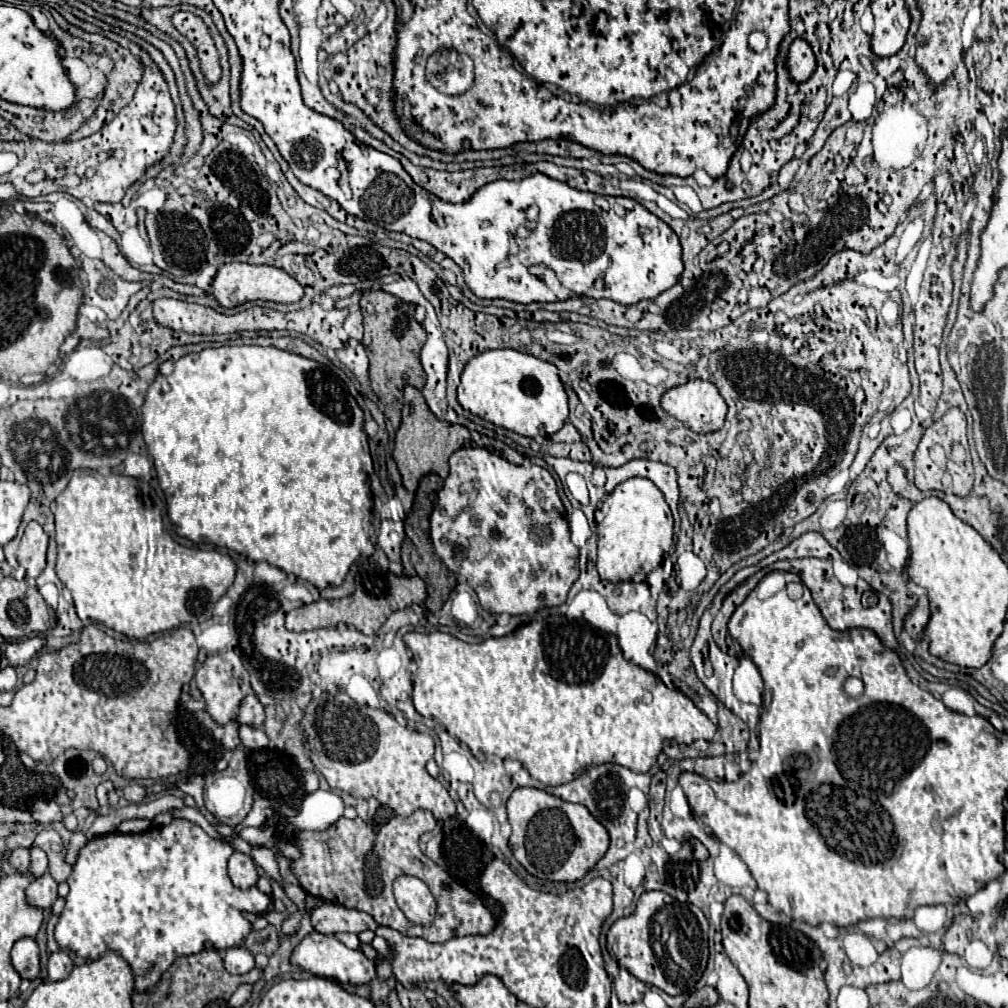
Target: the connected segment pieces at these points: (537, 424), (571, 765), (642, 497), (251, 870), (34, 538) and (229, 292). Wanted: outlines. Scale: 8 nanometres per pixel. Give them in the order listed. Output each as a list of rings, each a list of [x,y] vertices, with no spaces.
[[[513,348],[487,350],[485,354],[471,358],[461,372],[457,400],[465,410],[481,416],[483,420],[529,438],[548,437],[559,432],[569,416],[567,394],[557,368]]]
[[[555,616],[555,618],[547,618],[547,622],[543,620],[535,620],[529,624],[521,624],[517,630],[513,630],[507,636],[501,638],[487,638],[479,644],[467,644],[451,634],[445,632],[429,632],[429,634],[419,634],[419,632],[407,632],[403,636],[403,642],[407,644],[407,648],[413,654],[413,660],[417,665],[417,672],[413,676],[413,692],[412,702],[415,710],[423,716],[423,718],[435,718],[439,720],[447,732],[451,736],[455,736],[461,744],[465,744],[471,754],[477,760],[483,760],[485,756],[499,756],[499,758],[513,758],[519,760],[533,778],[537,778],[539,782],[545,782],[547,786],[559,786],[565,782],[571,782],[573,778],[577,778],[581,772],[585,772],[591,766],[597,764],[605,764],[605,762],[613,762],[613,764],[621,764],[633,772],[649,772],[649,768],[657,762],[659,752],[663,750],[663,744],[667,740],[676,744],[691,744],[695,740],[713,740],[717,728],[715,724],[679,690],[675,688],[667,688],[661,678],[657,678],[655,674],[643,670],[641,666],[635,666],[633,662],[627,662],[621,654],[621,648],[617,646],[617,640],[607,634],[601,632],[599,628],[593,628],[589,622],[585,620],[569,620],[565,616]]]
[[[629,478],[629,482],[621,482],[621,486],[617,486],[599,504],[599,510],[603,512],[603,520],[597,524],[597,570],[603,580],[629,580],[641,570],[648,575],[665,558],[671,561],[669,552],[673,546],[673,516],[665,496],[653,482],[647,478]]]
[[[233,852],[233,856],[229,858],[229,878],[241,890],[255,886],[259,876],[257,876],[257,868],[255,868],[255,862],[251,860],[251,856],[247,856],[243,852]]]
[[[29,522],[17,550],[19,566],[23,566],[31,578],[37,578],[45,568],[45,552],[47,552],[45,530],[37,522]]]
[[[229,262],[217,272],[213,280],[213,294],[217,302],[225,308],[235,308],[251,300],[271,300],[271,302],[289,304],[289,302],[299,302],[303,298],[303,286],[285,270],[275,268],[275,266],[267,266],[267,264],[253,266],[245,262]]]

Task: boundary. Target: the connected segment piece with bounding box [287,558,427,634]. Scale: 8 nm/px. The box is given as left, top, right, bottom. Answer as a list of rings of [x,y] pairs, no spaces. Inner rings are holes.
[[[361,560],[359,572],[355,576],[355,592],[351,596],[339,598],[339,600],[317,600],[307,606],[299,606],[287,614],[287,630],[293,632],[305,632],[305,630],[315,630],[323,626],[333,626],[337,622],[347,622],[353,624],[357,630],[363,634],[375,634],[387,620],[387,616],[399,608],[411,606],[413,602],[421,602],[427,598],[425,584],[421,578],[405,578],[405,576],[395,576],[389,570],[381,570],[377,564],[369,560]]]

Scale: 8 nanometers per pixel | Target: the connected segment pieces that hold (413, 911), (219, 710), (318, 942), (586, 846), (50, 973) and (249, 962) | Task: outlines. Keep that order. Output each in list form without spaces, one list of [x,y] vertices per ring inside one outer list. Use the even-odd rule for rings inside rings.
[[[399,876],[393,883],[393,892],[408,921],[422,926],[432,924],[436,902],[431,890],[419,878]]]
[[[233,652],[207,656],[207,660],[195,672],[195,682],[197,682],[197,688],[201,690],[201,694],[205,696],[205,702],[207,702],[205,710],[221,726],[227,724],[231,718],[237,716],[239,704],[245,698],[243,690],[251,690],[251,686],[249,686],[249,674],[243,668],[241,658],[237,658],[237,654],[233,654]]]
[[[311,932],[307,938],[301,940],[301,944],[295,948],[291,954],[291,962],[299,964],[303,970],[315,974],[315,976],[325,976],[333,978],[337,982],[351,982],[351,984],[367,984],[371,978],[375,978],[376,963],[369,958],[365,958],[363,952],[359,950],[349,950],[343,942],[339,942],[335,936],[325,936],[319,932]]]
[[[517,788],[507,800],[507,814],[513,828],[509,838],[513,856],[529,874],[537,878],[575,882],[583,878],[609,848],[607,828],[595,820],[585,806],[565,802],[553,794],[547,794],[545,790]],[[539,812],[557,812],[557,818],[553,814],[535,818]]]
[[[65,950],[53,952],[49,956],[47,963],[47,978],[49,980],[63,980],[69,976],[69,972],[73,970],[73,960],[69,958],[69,954]]]
[[[245,946],[225,950],[223,962],[225,962],[225,970],[231,974],[245,974],[255,966],[255,958]]]

